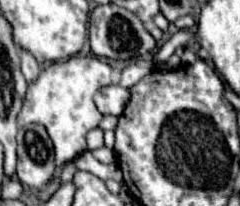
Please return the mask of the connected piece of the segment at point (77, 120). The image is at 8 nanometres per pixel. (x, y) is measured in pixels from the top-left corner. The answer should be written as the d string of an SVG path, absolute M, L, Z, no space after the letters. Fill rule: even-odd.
M72 56L66 62L54 62L46 66L40 72L38 80L30 84L20 112L20 126L36 122L48 130L54 142L58 170L62 170L64 164L72 162L86 150L86 134L94 130L102 120L102 114L94 104L94 94L96 90L108 86L110 82L112 82L112 68L104 58Z

